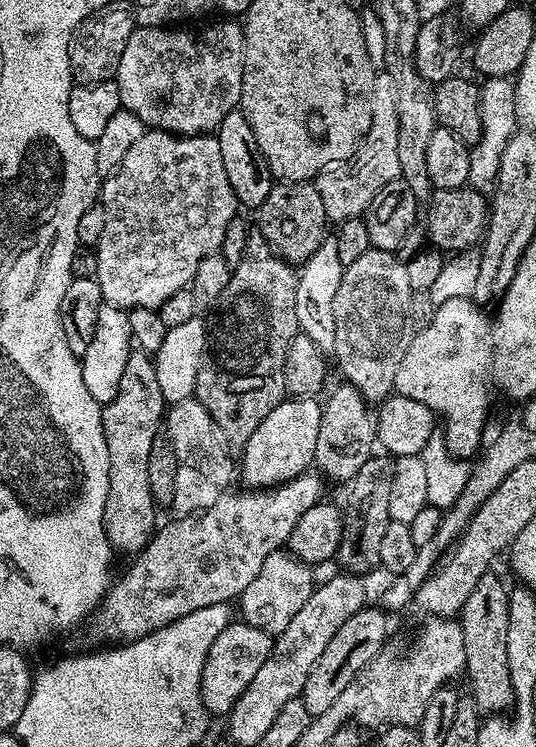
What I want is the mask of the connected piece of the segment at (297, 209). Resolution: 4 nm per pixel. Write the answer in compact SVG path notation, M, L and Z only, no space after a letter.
M288 181L275 183L266 201L256 210L258 234L267 241L276 256L281 256L293 266L302 266L318 250L326 239L328 215L313 183L292 184Z

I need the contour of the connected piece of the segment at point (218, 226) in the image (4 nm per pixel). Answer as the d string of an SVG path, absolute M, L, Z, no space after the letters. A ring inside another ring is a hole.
M155 130L145 131L144 136L142 138L138 138L138 142L134 142L134 146L130 146L130 150L126 150L126 158L122 158L120 167L117 168L115 172L111 173L111 175L109 175L103 183L101 183L98 203L105 210L105 226L102 229L100 240L94 245L94 251L96 253L96 257L98 258L98 270L96 271L94 279L96 279L98 286L102 290L104 303L113 304L114 307L125 310L131 310L134 308L150 308L158 310L162 306L162 302L166 302L166 298L170 298L170 294L178 294L178 290L180 288L189 287L192 283L192 279L194 278L194 270L198 270L198 262L202 262L202 258L219 253L221 249L223 249L224 239L226 238L226 226L230 226L230 222L238 214L236 195L234 194L234 190L230 190L230 182L226 178L226 170L222 166L222 146L218 146L215 135L212 134L205 134L203 136L176 136L172 132L158 132Z

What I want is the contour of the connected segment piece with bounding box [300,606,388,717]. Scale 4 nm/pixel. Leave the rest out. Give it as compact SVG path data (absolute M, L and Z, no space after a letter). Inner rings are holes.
M366 606L358 614L351 615L342 624L341 629L330 638L329 645L322 650L322 655L310 670L309 677L300 695L303 705L309 717L324 714L327 707L331 705L342 694L346 686L357 676L358 670L362 670L381 651L387 643L388 622L381 609L374 609ZM379 610L379 611L378 611ZM384 614L384 615L383 615Z

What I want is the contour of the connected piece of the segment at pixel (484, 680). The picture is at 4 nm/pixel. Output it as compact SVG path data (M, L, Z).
M489 570L478 578L478 586L470 590L470 598L466 598L466 606L462 606L458 617L466 650L466 681L472 687L470 695L484 714L504 714L514 704L510 666L506 663L506 630L510 626L508 594L509 589L504 588L495 571Z

